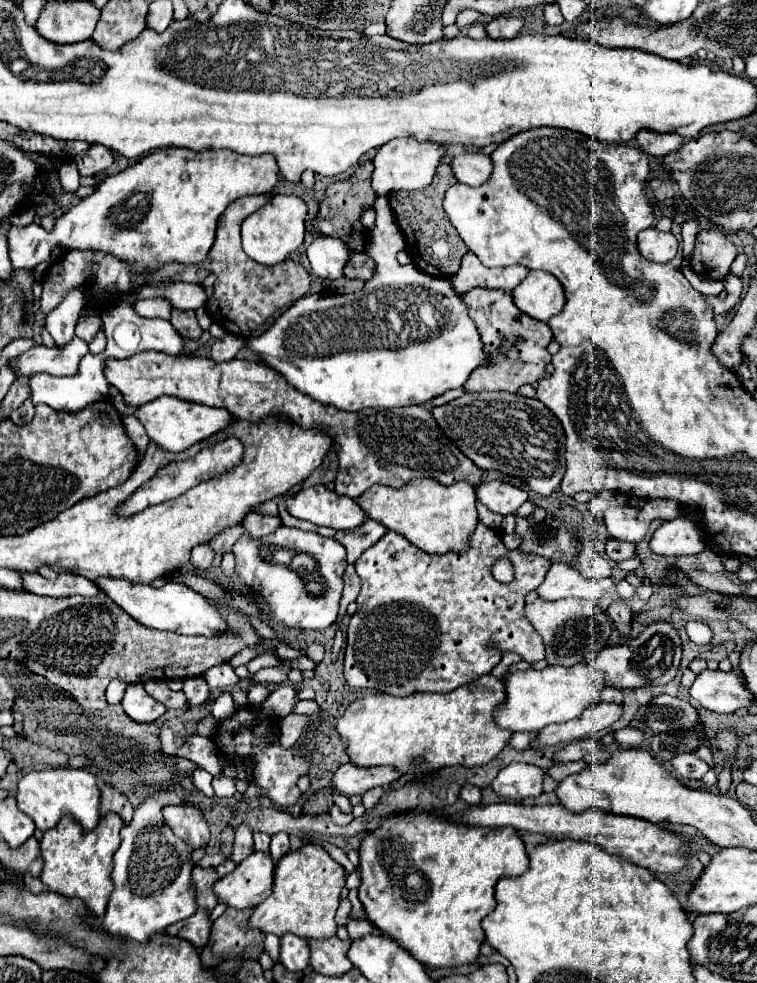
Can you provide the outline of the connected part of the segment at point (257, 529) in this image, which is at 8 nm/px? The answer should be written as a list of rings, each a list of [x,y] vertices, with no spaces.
[[[249,513],[243,519],[241,525],[243,525],[243,529],[249,537],[259,539],[259,537],[265,537],[265,535],[273,533],[281,525],[281,519],[279,517],[269,517],[269,515],[259,515],[259,513]]]

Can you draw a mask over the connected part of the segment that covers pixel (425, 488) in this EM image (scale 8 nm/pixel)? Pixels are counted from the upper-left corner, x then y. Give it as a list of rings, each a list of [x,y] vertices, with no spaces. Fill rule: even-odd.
[[[431,479],[411,481],[403,489],[373,485],[357,499],[357,503],[373,521],[379,521],[387,529],[401,533],[409,543],[425,553],[465,551],[469,547],[469,537],[479,525],[475,489],[471,489],[471,485],[465,481],[449,487]]]

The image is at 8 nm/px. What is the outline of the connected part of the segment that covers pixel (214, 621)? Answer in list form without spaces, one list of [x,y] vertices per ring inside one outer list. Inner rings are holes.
[[[97,579],[99,589],[111,597],[125,613],[145,627],[159,631],[173,631],[181,635],[201,635],[201,637],[221,637],[227,633],[227,623],[221,617],[217,605],[193,591],[181,581],[167,581],[163,587],[155,589],[151,585],[131,585],[129,581],[119,579]]]

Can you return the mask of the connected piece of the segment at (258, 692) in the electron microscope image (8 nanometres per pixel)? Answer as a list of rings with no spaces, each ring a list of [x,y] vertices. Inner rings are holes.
[[[259,683],[253,686],[248,692],[249,703],[259,704],[263,702],[269,695],[270,691],[266,683]]]

